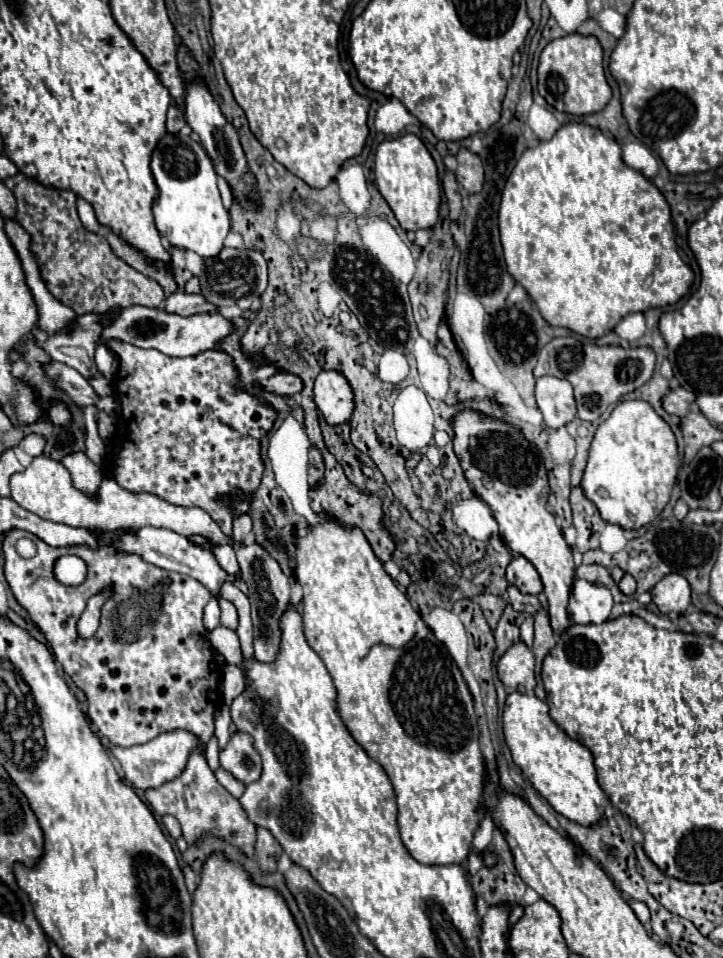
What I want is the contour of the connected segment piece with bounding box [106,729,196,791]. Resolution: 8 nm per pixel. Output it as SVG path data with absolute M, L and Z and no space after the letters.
M172 731L172 733L162 733L158 735L156 739L144 743L144 745L134 745L134 747L118 747L118 745L112 745L110 741L106 743L108 751L112 753L112 757L118 759L120 767L124 769L126 773L126 781L132 783L134 787L146 791L150 787L160 787L162 783L166 781L172 781L174 777L178 777L188 761L188 755L190 751L194 749L196 745L196 737L192 733L186 733L186 731Z

